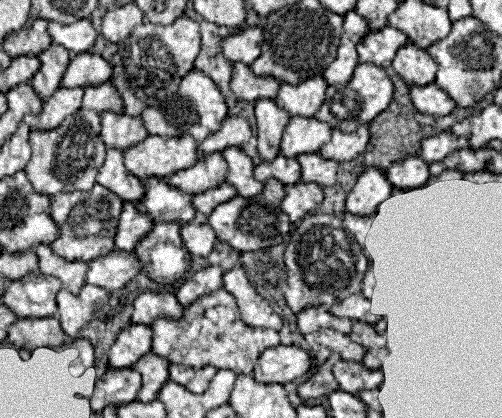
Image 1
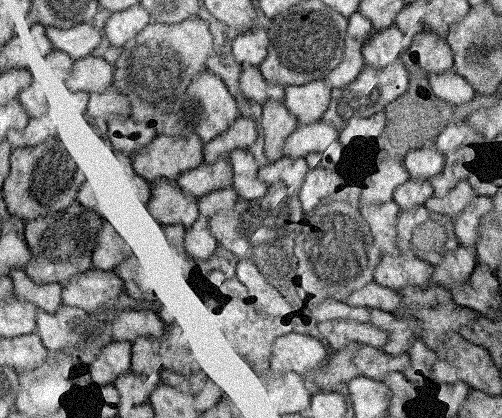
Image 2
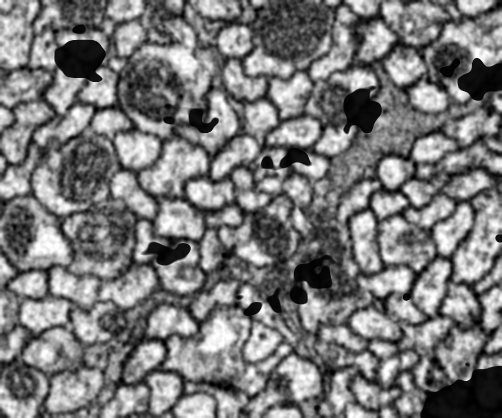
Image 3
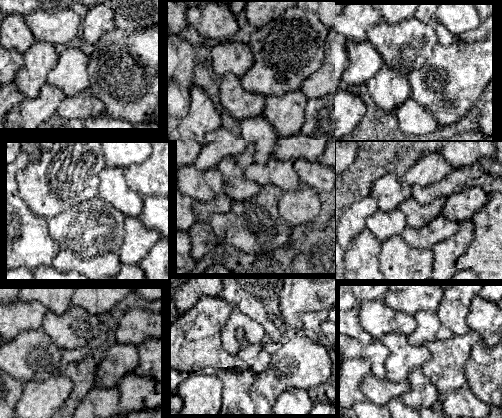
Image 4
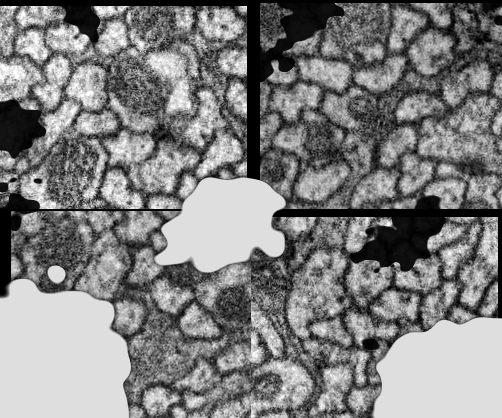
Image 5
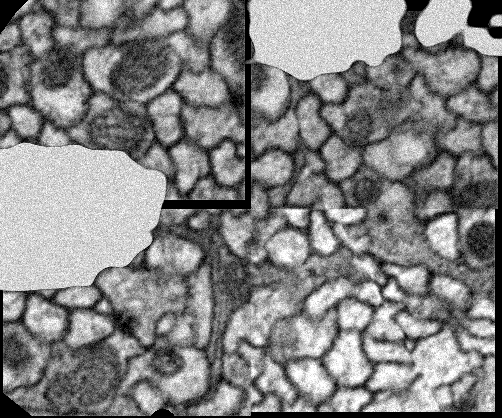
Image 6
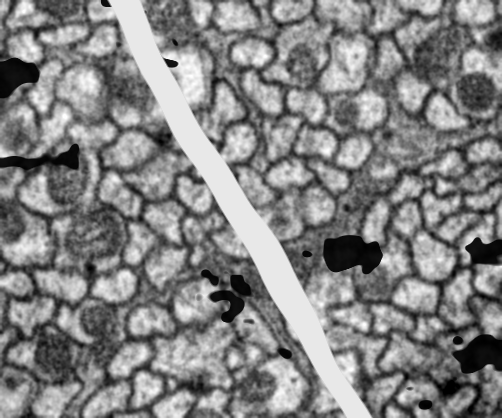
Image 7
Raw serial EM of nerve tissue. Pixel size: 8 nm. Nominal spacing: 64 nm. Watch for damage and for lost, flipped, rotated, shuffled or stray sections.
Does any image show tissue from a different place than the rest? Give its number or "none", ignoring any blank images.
none

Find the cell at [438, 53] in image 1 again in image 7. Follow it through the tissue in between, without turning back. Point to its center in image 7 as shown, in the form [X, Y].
[488, 75]

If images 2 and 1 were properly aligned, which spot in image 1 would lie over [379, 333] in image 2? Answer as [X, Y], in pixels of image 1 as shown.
[362, 348]

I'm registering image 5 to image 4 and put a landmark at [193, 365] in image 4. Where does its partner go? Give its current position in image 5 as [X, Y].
[462, 158]

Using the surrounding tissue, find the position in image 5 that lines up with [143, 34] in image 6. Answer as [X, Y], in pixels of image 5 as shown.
[52, 143]

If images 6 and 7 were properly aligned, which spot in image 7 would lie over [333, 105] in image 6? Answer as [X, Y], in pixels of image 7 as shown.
[269, 64]

